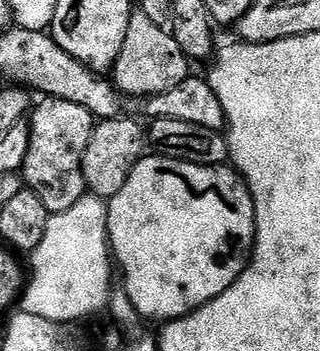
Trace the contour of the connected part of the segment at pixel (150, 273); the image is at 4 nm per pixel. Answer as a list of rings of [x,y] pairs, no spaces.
[[[146,155],[146,156],[144,156],[144,157],[142,157],[142,158],[141,158],[141,162],[140,162],[140,163],[139,163],[139,164],[138,164],[138,165],[136,165],[136,166],[135,166],[135,168],[134,168],[134,169],[133,169],[133,170],[132,170],[132,171],[131,171],[131,175],[130,175],[130,176],[129,176],[129,178],[128,178],[128,179],[127,179],[127,183],[123,183],[123,191],[119,191],[119,192],[118,192],[118,193],[116,193],[116,194],[115,194],[115,195],[114,195],[114,197],[113,197],[113,198],[111,198],[111,200],[110,200],[110,201],[109,201],[109,202],[108,202],[108,206],[109,206],[109,244],[110,244],[110,246],[111,246],[111,253],[112,253],[112,256],[113,256],[113,257],[114,257],[114,258],[115,258],[115,261],[116,261],[116,264],[117,264],[117,265],[118,265],[118,266],[119,266],[119,269],[120,269],[120,265],[119,265],[119,264],[121,264],[121,269],[122,269],[122,271],[123,271],[123,272],[125,272],[125,285],[123,285],[123,292],[124,292],[124,293],[125,293],[125,294],[127,294],[127,295],[128,295],[128,296],[129,296],[129,298],[130,298],[130,299],[131,299],[131,303],[132,303],[132,304],[133,304],[133,306],[135,306],[135,308],[137,308],[137,312],[138,312],[138,314],[140,314],[140,316],[141,316],[141,317],[142,317],[142,318],[145,318],[145,317],[150,317],[150,319],[151,319],[151,320],[153,320],[153,321],[161,321],[161,322],[160,322],[160,323],[168,323],[168,322],[170,322],[170,321],[178,321],[178,320],[179,320],[179,319],[180,319],[180,318],[181,318],[181,317],[186,317],[186,316],[187,316],[187,314],[188,314],[188,313],[194,313],[194,312],[195,312],[195,310],[196,310],[196,309],[198,309],[198,308],[199,308],[199,307],[203,307],[203,306],[204,306],[204,305],[206,305],[206,304],[207,304],[207,303],[211,303],[211,299],[215,299],[215,298],[216,298],[216,297],[218,297],[218,296],[219,296],[219,295],[223,295],[223,291],[227,291],[227,287],[231,287],[231,286],[232,286],[232,285],[233,285],[233,284],[234,284],[234,283],[236,283],[236,281],[237,281],[237,280],[238,280],[238,279],[239,279],[239,275],[240,275],[240,274],[241,274],[241,273],[242,273],[242,272],[243,272],[243,271],[244,271],[244,270],[245,270],[245,267],[246,267],[246,265],[248,265],[248,264],[249,264],[249,262],[250,262],[250,260],[251,260],[251,258],[252,258],[252,255],[253,255],[253,240],[254,240],[254,239],[256,239],[256,237],[257,237],[257,216],[256,216],[256,215],[255,215],[255,203],[254,203],[254,202],[253,202],[253,196],[252,196],[252,195],[251,195],[251,191],[250,191],[250,190],[249,190],[249,184],[247,184],[247,183],[246,183],[246,182],[245,182],[245,179],[244,179],[244,177],[242,177],[242,176],[241,176],[241,174],[240,174],[240,173],[238,173],[238,172],[237,172],[237,170],[236,170],[236,169],[234,169],[234,168],[232,168],[232,167],[230,167],[230,166],[229,166],[229,165],[228,165],[228,164],[223,164],[223,165],[196,165],[196,164],[195,164],[195,163],[191,163],[191,162],[190,162],[190,161],[180,161],[180,160],[179,160],[179,159],[175,159],[175,158],[174,158],[174,157],[163,157],[163,156],[160,156],[160,155]]]

